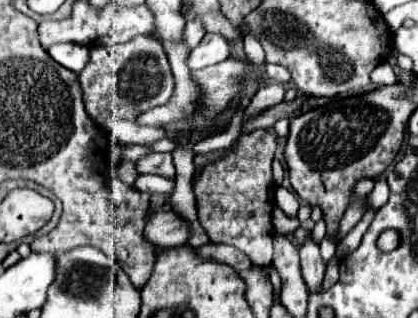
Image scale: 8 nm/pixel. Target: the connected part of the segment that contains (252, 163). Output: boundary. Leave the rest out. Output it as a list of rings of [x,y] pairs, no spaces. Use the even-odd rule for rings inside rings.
[[[251,133],[241,135],[233,147],[229,147],[227,155],[207,163],[199,175],[193,177],[193,193],[195,193],[195,207],[199,215],[201,227],[207,231],[213,243],[225,243],[241,249],[255,265],[271,263],[273,257],[273,223],[271,211],[275,205],[275,185],[271,177],[271,157],[251,153]]]

